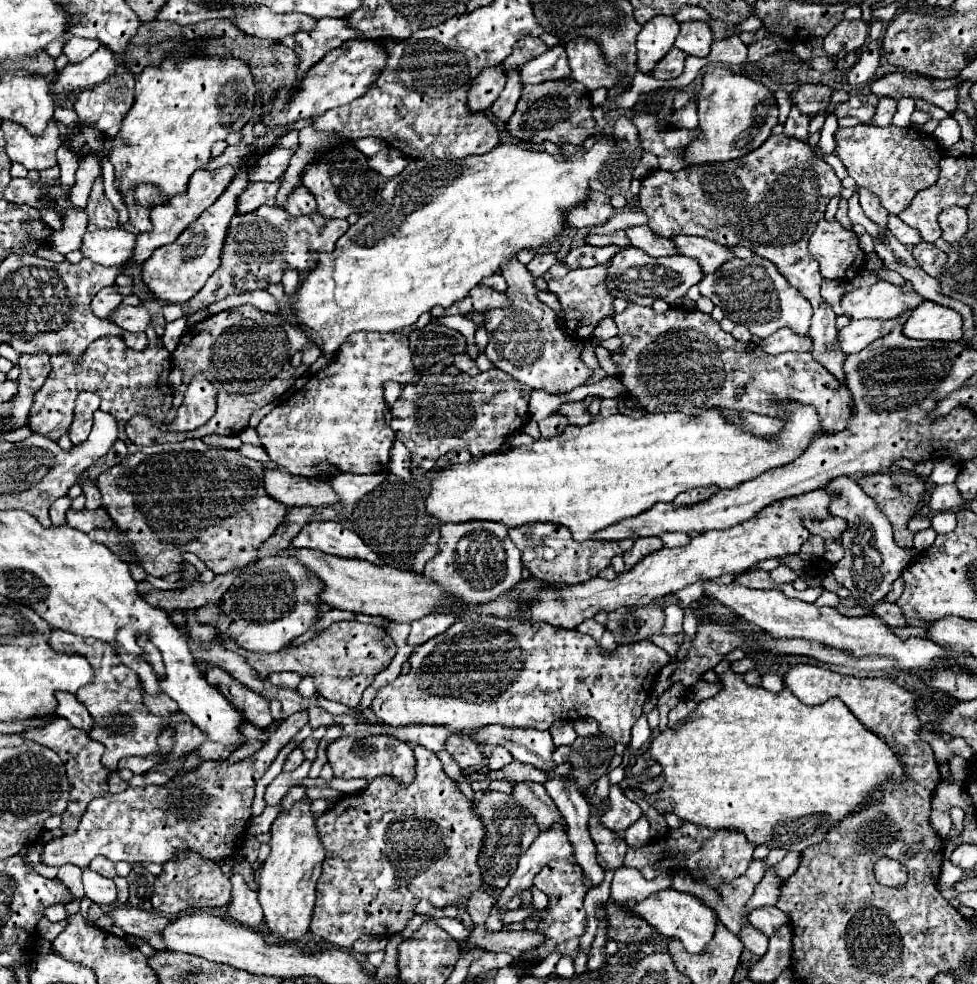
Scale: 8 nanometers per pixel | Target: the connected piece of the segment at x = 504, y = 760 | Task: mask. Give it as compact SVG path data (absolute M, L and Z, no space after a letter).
M503 746L495 748L493 754L489 756L489 768L491 768L491 770L501 770L501 768L505 768L505 766L511 764L511 762L513 762L513 756L511 756Z

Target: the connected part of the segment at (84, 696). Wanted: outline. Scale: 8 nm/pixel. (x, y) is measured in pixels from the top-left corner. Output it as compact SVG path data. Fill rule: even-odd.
M51 628L51 638L49 638L49 646L55 652L71 652L71 654L79 654L85 656L87 662L93 666L95 670L95 678L91 680L91 684L79 688L79 692L75 694L75 698L87 708L87 712L93 718L93 726L87 732L87 736L91 740L97 740L105 746L105 754L103 754L103 766L109 768L111 772L117 770L117 762L121 758L127 756L147 756L153 752L159 752L157 748L157 736L161 732L163 726L171 726L175 728L175 750L165 758L161 756L161 762L173 762L181 756L185 756L187 752L197 750L207 736L185 716L177 716L181 720L165 720L165 718L143 718L141 716L141 708L145 708L142 701L140 680L134 670L126 666L119 660L115 648L111 648L111 644L95 640L95 638L83 638L83 636L75 636L75 634L67 634L59 628Z

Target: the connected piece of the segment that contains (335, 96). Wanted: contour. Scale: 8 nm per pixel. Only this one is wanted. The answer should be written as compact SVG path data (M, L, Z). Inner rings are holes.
M365 38L347 40L341 48L329 52L325 56L325 60L315 64L307 72L307 76L301 82L301 88L297 92L293 92L291 102L283 110L275 110L267 118L261 120L267 128L267 134L259 136L257 144L265 146L265 144L271 144L275 138L283 136L281 128L287 126L289 122L321 116L323 112L327 112L331 108L339 108L343 104L353 102L359 96L363 96L371 88L371 84L379 78L379 74L383 72L385 62L387 62L387 52L385 52L383 44L377 44L375 40L365 40Z

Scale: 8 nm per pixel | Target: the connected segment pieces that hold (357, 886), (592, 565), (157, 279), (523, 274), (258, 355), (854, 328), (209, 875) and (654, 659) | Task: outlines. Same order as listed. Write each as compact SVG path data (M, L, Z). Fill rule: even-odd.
M415 746L413 748L415 752L415 760L417 760L417 766L415 766L415 778L411 784L403 786L399 784L399 780L391 778L391 776L379 776L375 780L369 782L369 786L359 792L359 794L349 794L349 796L343 796L337 804L341 806L335 806L331 812L323 814L317 818L317 830L319 830L319 836L321 836L321 842L323 846L327 848L327 854L329 858L323 862L323 874L319 878L319 882L316 885L316 901L315 910L313 910L313 916L311 920L311 933L323 940L327 940L329 944L333 946L339 946L339 948L351 948L353 942L361 936L361 934L371 934L371 936L391 936L391 934L397 934L401 932L409 920L413 918L413 910L415 906L419 904L419 900L427 898L433 906L437 908L445 908L445 906L457 906L459 908L459 916L463 918L463 924L465 928L473 930L475 924L471 920L471 916L465 912L467 908L467 902L469 898L481 888L481 870L477 866L477 858L479 858L479 852L481 852L481 838L483 838L483 826L479 824L479 818L475 816L475 812L471 812L471 802L455 788L455 782L443 772L443 764L439 762L439 758L433 754L433 752L427 752L427 748L423 746Z
M529 524L523 528L511 528L509 538L519 548L521 562L531 572L531 576L551 584L559 580L563 580L563 584L579 584L583 580L589 580L591 576L597 576L603 568L607 568L615 554L625 554L635 542L635 540L577 542L571 540L571 532L567 532L567 528L559 524Z
M239 172L239 176L231 180L223 196L219 196L193 224L189 224L173 244L157 248L153 256L143 264L143 282L153 290L159 300L169 304L185 304L205 286L207 278L219 268L225 234L231 218L235 216L237 192L241 192L247 182L249 180L243 176L243 172Z
M511 258L507 264L501 266L501 274L509 284L509 300L511 306L485 314L487 324L485 330L489 334L489 346L485 356L503 372L517 378L519 382L535 388L545 390L549 394L565 394L577 386L583 386L591 376L593 370L583 364L581 360L581 342L575 342L559 330L555 312L537 300L537 288L525 264Z
M243 304L209 316L187 328L173 354L173 364L183 370L183 384L175 392L175 406L169 410L165 422L169 424L175 418L175 410L179 404L177 396L185 392L187 380L191 380L195 372L207 372L207 376L215 380L215 388L219 388L219 408L215 416L207 424L203 424L203 428L176 433L162 432L149 417L141 414L133 416L125 424L125 434L137 446L181 442L187 438L203 438L207 434L239 434L243 428L247 428L247 422L255 410L281 398L283 392L287 392L321 354L321 346L315 344L301 328L295 328L279 314L261 312L251 304ZM295 352L303 352L303 362L297 368L291 366L291 356Z
M907 316L903 320L851 320L845 328L837 332L837 344L843 354L853 354L863 350L873 340L885 336L895 324L905 324Z
M191 850L177 852L169 862L163 864L163 872L155 880L155 892L151 904L157 912L179 914L195 908L225 906L231 900L231 880L219 870L217 862L211 862Z
M479 616L479 620L457 620L447 632L417 646L411 654L411 672L379 688L371 702L371 710L377 720L387 726L427 724L445 726L451 732L461 734L491 724L549 730L555 720L575 722L581 716L587 716L599 722L599 730L605 736L629 744L631 728L641 716L643 704L653 690L653 678L667 662L667 652L651 640L617 646L615 652L607 652L589 634L577 630L551 628L549 624L515 624L515 620Z

